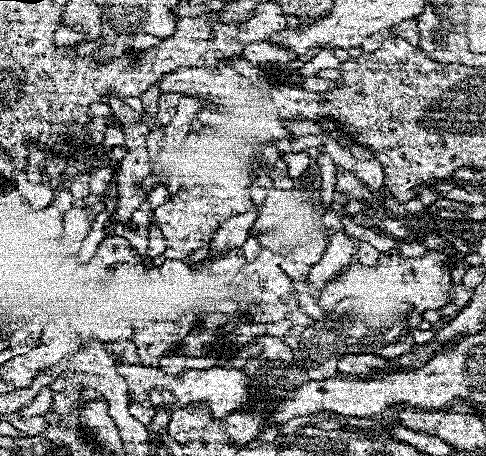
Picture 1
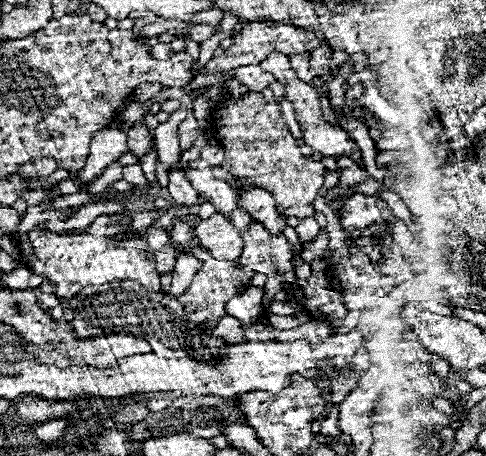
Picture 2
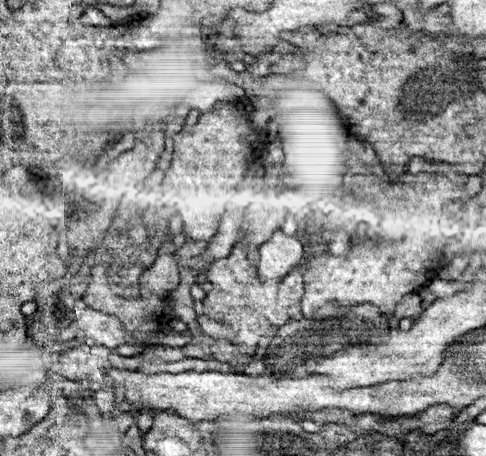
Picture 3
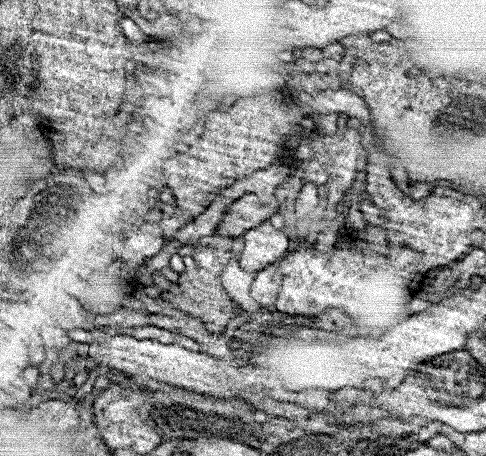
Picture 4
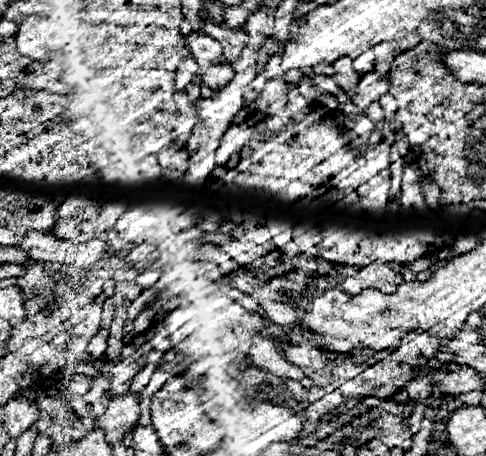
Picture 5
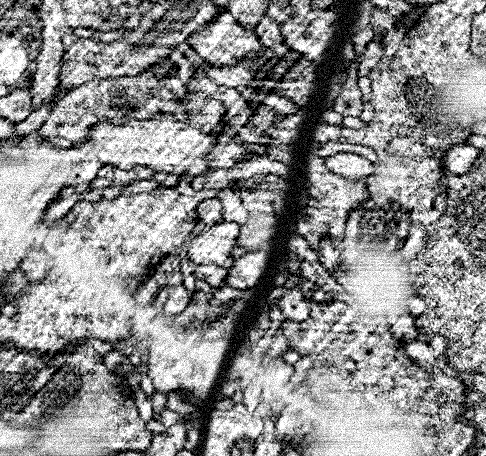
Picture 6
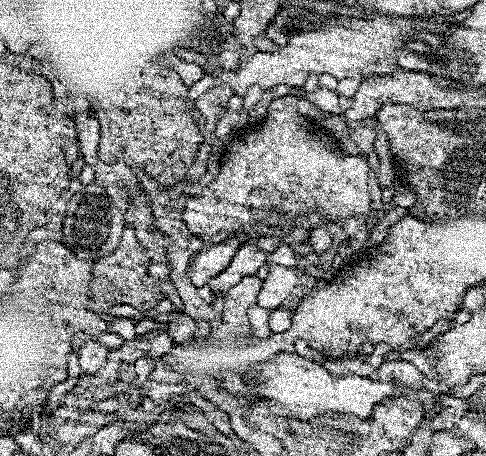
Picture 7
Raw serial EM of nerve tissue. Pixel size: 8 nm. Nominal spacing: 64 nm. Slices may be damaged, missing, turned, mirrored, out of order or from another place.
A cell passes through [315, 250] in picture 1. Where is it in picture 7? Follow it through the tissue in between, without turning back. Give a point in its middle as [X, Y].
[277, 287]

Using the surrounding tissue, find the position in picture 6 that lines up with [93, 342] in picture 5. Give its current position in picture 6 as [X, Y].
[371, 63]

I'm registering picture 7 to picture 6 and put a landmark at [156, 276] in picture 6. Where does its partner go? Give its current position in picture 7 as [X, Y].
[340, 262]

